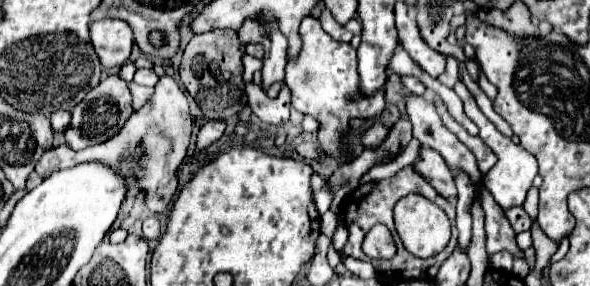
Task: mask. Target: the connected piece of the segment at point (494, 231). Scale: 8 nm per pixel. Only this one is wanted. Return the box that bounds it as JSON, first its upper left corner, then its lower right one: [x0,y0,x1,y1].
[480,186,524,260]

